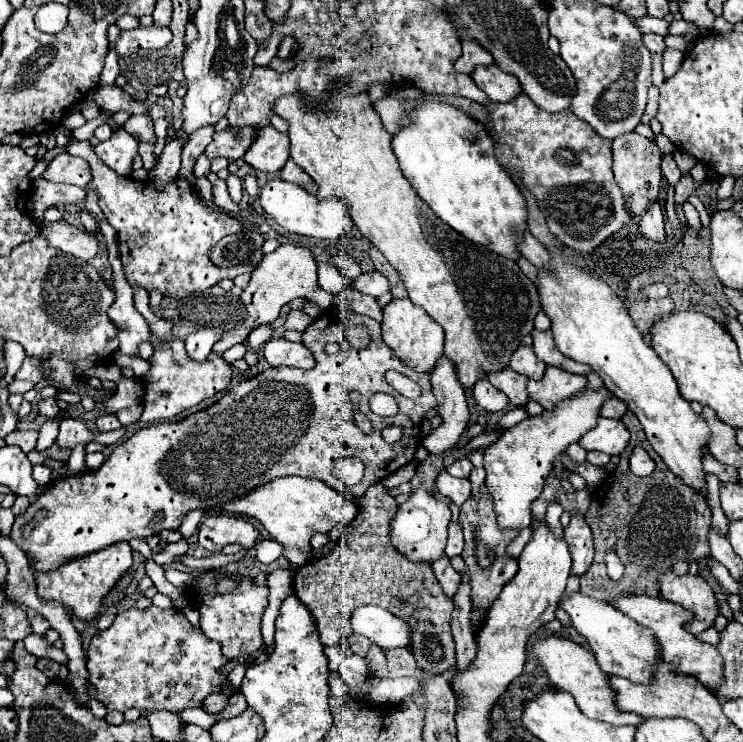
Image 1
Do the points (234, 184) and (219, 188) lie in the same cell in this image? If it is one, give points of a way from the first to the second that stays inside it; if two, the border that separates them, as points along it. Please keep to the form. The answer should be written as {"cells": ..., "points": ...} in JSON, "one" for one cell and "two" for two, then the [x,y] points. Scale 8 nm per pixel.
{"cells":"two","points":[[226,181],[226,184],[228,185],[228,194],[230,194],[232,202],[238,204]]}

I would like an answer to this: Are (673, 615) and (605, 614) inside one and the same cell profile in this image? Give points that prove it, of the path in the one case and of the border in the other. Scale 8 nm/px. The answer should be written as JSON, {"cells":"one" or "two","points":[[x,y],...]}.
{"cells":"two","points":[[609,601],[614,608],[620,609],[620,612],[633,618],[638,624],[653,632],[653,637],[660,649],[661,659]]}

